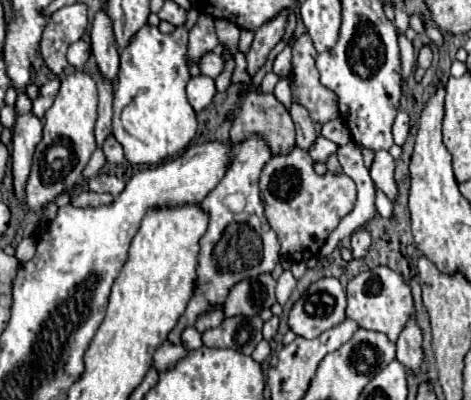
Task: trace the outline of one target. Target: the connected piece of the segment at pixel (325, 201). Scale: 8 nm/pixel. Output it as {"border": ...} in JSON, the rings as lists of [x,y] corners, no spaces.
{"border":[[[294,146],[288,154],[276,154],[260,174],[260,198],[270,228],[280,242],[280,256],[288,262],[304,262],[318,254],[326,238],[340,224],[340,220],[354,208],[356,186],[344,172],[316,174],[312,158],[306,150]]]}

